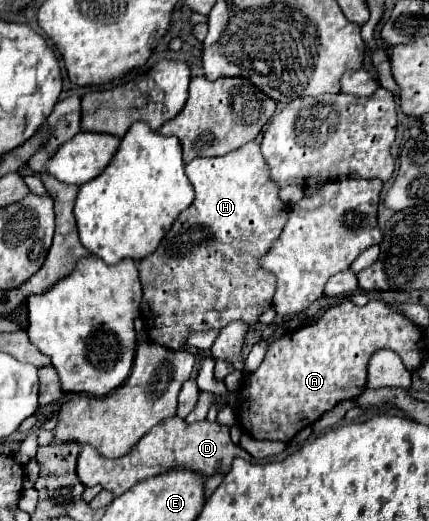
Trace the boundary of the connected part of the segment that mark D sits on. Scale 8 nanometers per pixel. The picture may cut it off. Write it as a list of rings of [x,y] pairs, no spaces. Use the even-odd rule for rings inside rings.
[[[169,417],[161,421],[157,427],[153,427],[133,449],[121,459],[105,459],[101,457],[91,445],[83,445],[79,461],[77,461],[77,475],[85,487],[101,485],[103,489],[111,491],[115,497],[129,491],[139,481],[145,481],[149,477],[155,477],[159,473],[167,473],[171,469],[191,469],[205,479],[219,473],[225,475],[231,469],[231,461],[235,457],[251,459],[253,457],[235,445],[229,435],[229,427],[225,425],[211,425],[209,421],[199,421],[193,425],[187,425],[179,417]]]

